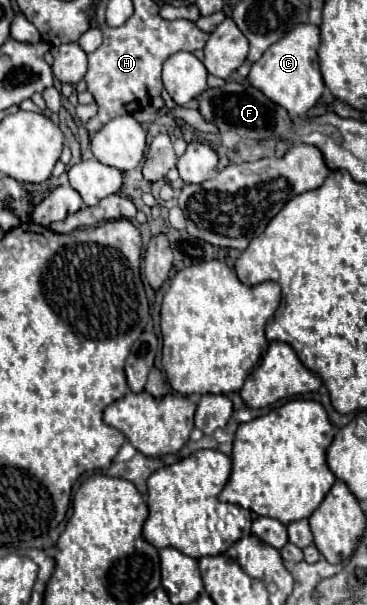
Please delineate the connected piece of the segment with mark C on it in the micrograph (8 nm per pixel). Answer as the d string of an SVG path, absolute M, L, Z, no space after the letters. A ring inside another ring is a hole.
M297 25L291 29L283 39L279 39L275 45L271 45L263 57L253 63L249 71L249 83L259 89L267 99L287 109L289 117L301 117L305 115L321 97L325 83L319 71L319 59L317 49L321 41L321 29L317 25Z

